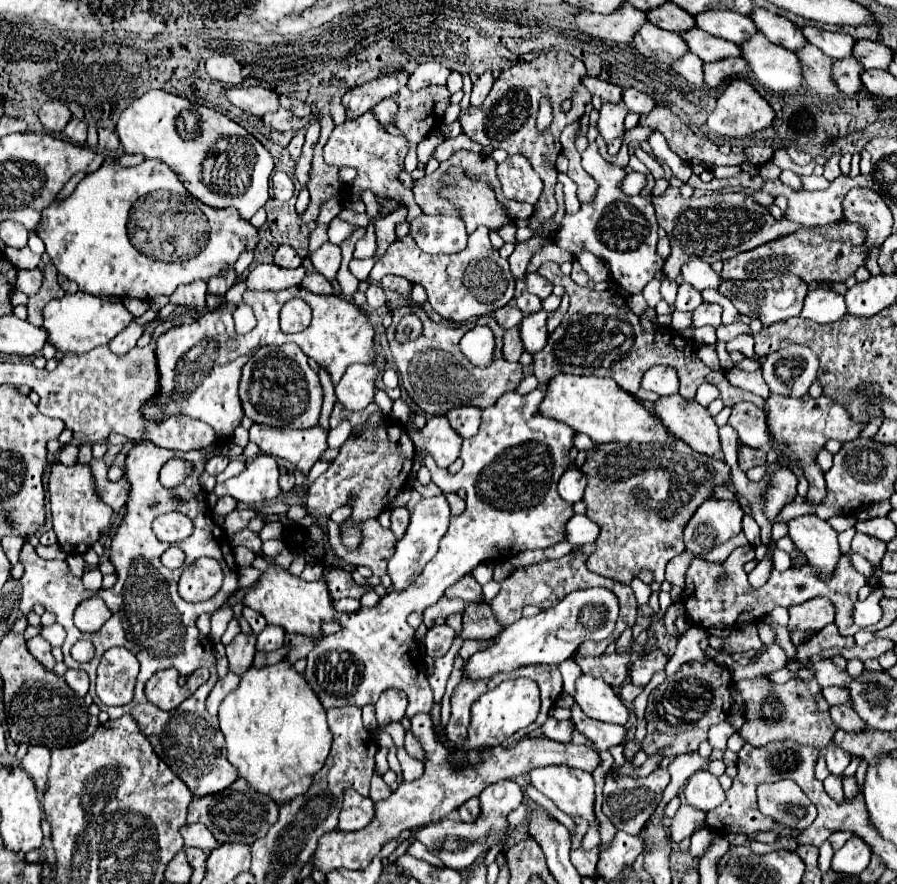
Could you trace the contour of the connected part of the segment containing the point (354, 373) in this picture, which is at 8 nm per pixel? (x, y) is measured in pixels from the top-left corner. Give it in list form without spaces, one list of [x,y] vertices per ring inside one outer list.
[[[355,363],[347,367],[345,377],[335,385],[335,395],[345,405],[345,409],[363,411],[373,401],[373,395],[377,391],[377,375],[379,369],[375,363]]]

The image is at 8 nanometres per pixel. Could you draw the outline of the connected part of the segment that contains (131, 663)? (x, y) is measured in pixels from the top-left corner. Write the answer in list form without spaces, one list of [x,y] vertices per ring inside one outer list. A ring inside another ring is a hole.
[[[111,647],[97,667],[97,697],[103,703],[125,705],[133,697],[139,661],[125,647]]]

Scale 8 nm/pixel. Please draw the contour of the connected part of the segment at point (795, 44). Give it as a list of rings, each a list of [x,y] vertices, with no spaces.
[[[753,9],[749,17],[757,25],[759,33],[763,33],[775,45],[781,45],[789,51],[797,51],[807,43],[797,25],[781,15],[775,15],[767,9]]]

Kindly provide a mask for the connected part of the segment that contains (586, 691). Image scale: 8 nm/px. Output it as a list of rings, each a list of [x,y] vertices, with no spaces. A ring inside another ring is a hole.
[[[583,673],[579,681],[575,681],[575,689],[575,701],[587,717],[615,725],[627,723],[627,707],[605,681],[599,681],[597,677]]]

